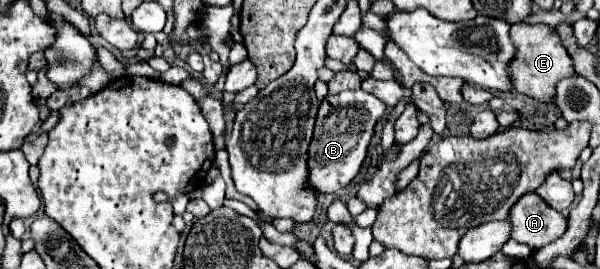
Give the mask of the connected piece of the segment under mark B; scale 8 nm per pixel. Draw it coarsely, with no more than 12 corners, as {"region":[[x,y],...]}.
{"region":[[361,90],[325,96],[309,184],[333,194],[359,174],[387,106]]}

